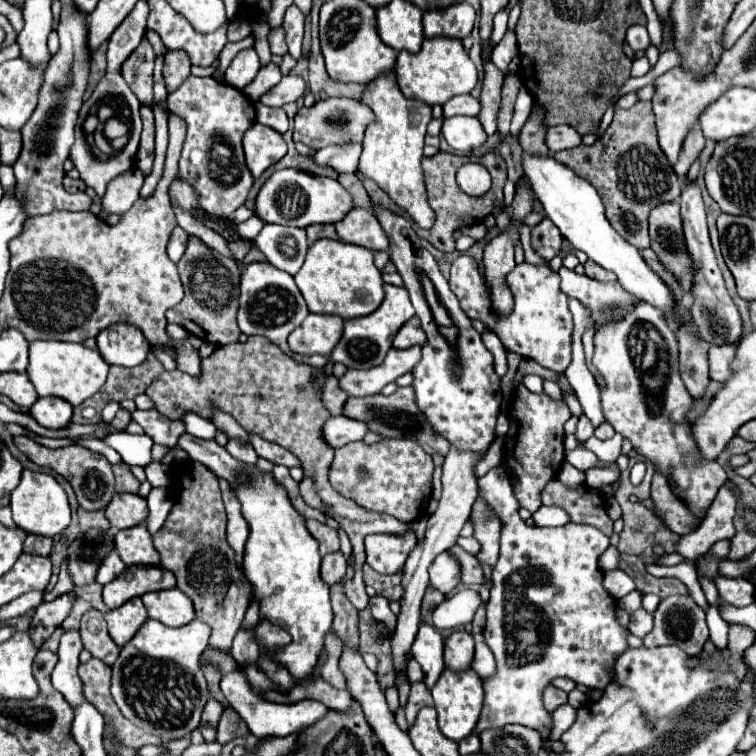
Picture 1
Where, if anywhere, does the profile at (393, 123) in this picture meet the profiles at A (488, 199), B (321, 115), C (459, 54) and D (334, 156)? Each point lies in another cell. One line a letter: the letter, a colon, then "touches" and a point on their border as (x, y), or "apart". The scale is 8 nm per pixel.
A: touches (427, 199)
B: touches (371, 122)
C: touches (407, 96)
D: touches (358, 157)

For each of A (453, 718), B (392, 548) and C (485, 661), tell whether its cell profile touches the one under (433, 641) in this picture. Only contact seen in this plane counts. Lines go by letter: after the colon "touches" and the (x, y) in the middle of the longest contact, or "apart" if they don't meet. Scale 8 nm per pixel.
A: touches (438, 678)
B: apart
C: apart

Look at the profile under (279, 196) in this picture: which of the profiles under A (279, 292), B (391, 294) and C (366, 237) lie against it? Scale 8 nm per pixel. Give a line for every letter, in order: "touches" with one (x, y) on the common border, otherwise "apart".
A: apart
B: apart
C: touches (344, 216)

